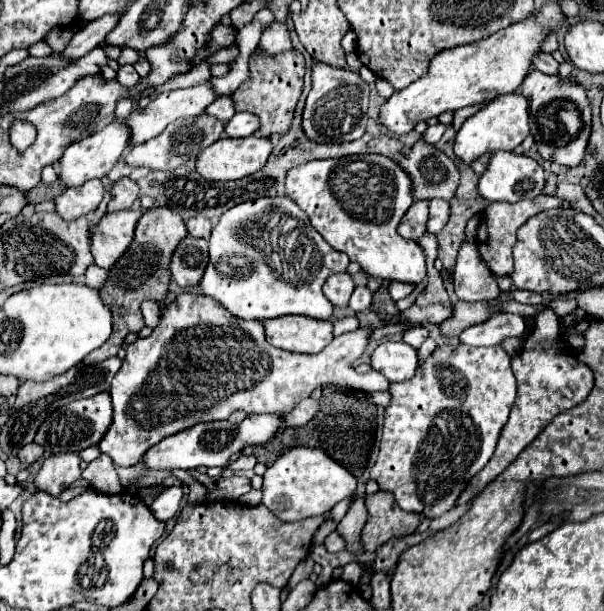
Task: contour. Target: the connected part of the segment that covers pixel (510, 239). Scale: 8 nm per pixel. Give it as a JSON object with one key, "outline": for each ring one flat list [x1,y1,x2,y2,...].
{"outline":[[538,195,536,199,524,199,518,203,492,203,486,207,486,211,480,217,480,227,478,227,478,235,476,235,476,245,478,245,478,253,480,257,486,261,486,267,496,275,496,277,508,277,514,267,512,267,512,247,516,243,516,231,534,215,548,211,548,209,556,209,556,207,572,207,574,203,560,199,560,197,548,197,548,195]]}

